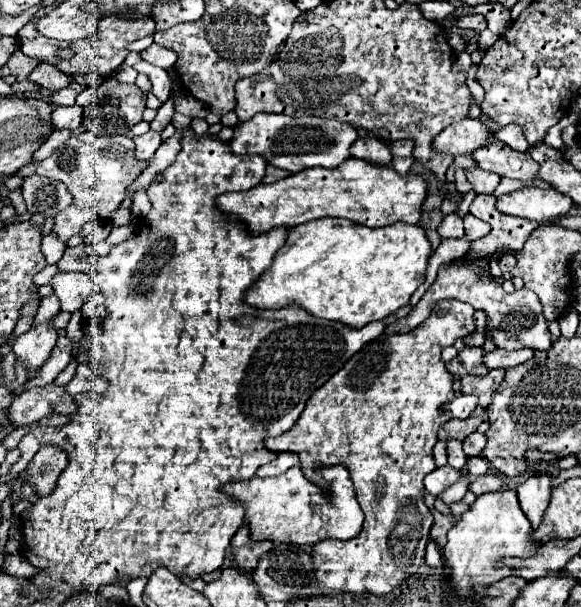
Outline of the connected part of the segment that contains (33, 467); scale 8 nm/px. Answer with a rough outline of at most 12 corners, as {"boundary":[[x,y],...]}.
{"boundary":[[41,445],[27,475],[39,497],[49,495],[69,463],[67,451]]}

